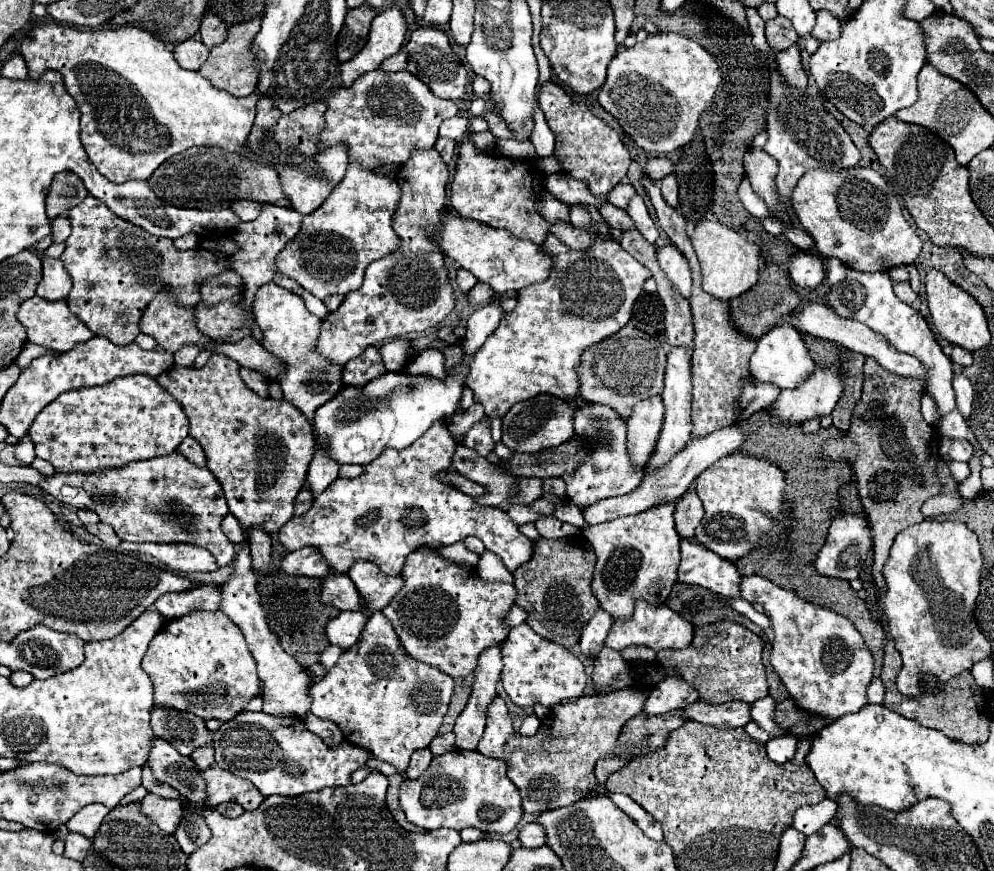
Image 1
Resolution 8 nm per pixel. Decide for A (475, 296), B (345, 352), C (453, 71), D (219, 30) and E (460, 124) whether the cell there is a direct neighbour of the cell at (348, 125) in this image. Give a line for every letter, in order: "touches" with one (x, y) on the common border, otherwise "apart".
A: apart
B: touches (413, 152)
C: touches (429, 87)
D: apart
E: touches (442, 122)

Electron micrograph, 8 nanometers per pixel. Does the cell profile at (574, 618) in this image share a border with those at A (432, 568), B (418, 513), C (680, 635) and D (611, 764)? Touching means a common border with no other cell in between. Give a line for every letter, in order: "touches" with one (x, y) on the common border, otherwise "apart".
A: touches (516, 592)
B: touches (528, 559)
C: apart
D: apart

